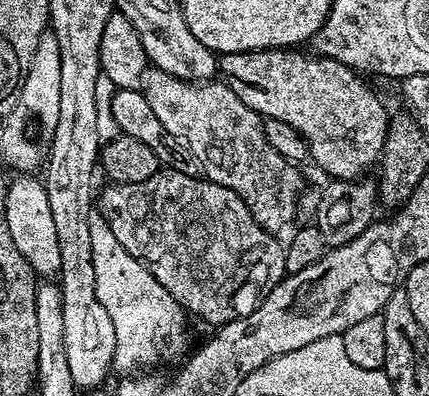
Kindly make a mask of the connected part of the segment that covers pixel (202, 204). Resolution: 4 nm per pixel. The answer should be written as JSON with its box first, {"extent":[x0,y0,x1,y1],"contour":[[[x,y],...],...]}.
{"extent":[100,167,287,327],"contour":[[[162,167],[159,168],[159,171],[156,175],[152,175],[151,178],[144,180],[141,183],[132,183],[132,184],[109,184],[105,186],[106,189],[103,191],[100,197],[100,207],[101,214],[106,216],[107,225],[112,231],[113,235],[116,237],[116,241],[120,243],[122,247],[133,258],[136,258],[138,261],[141,261],[142,264],[149,267],[150,274],[153,275],[157,282],[160,283],[162,287],[180,305],[184,310],[186,310],[189,316],[198,317],[200,320],[210,324],[210,327],[217,327],[220,325],[225,325],[227,321],[231,320],[234,315],[232,311],[232,303],[236,297],[238,289],[250,279],[252,281],[260,281],[266,278],[265,284],[267,286],[276,285],[278,282],[284,278],[287,274],[286,272],[286,251],[283,242],[278,241],[265,226],[259,224],[259,222],[252,215],[250,209],[240,199],[238,195],[231,188],[222,187],[218,183],[212,183],[203,177],[190,177],[184,175],[180,170],[173,167]]]}

